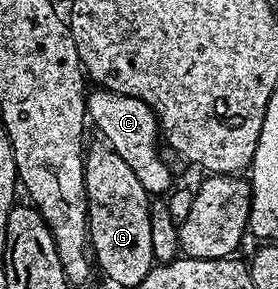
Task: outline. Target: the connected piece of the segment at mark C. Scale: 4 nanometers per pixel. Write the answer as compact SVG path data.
M94 89L86 97L86 114L92 127L106 138L103 139L105 146L113 149L126 162L128 169L136 173L136 178L140 180L140 185L144 185L147 193L158 197L171 190L175 182L174 175L158 152L158 143L160 147L158 119L147 103L136 97L128 97L124 93Z

